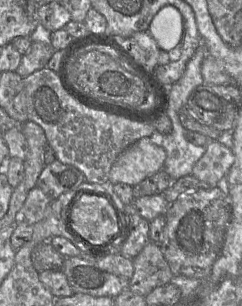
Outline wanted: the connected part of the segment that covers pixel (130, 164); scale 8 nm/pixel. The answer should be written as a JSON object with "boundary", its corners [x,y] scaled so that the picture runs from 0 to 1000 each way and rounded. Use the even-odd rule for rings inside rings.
{"boundary":[[[595,448],[512,490],[467,533],[450,592],[463,601],[517,598],[545,611],[595,585],[674,556],[686,493],[636,471],[620,448]]]}

